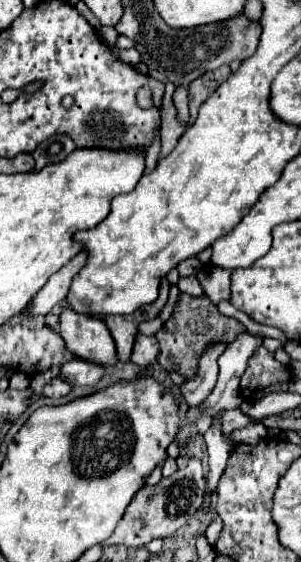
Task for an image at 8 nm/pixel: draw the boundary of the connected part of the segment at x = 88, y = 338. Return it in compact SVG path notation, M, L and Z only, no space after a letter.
M65 307L59 333L75 357L103 367L113 367L117 363L115 341L101 319L75 315Z

